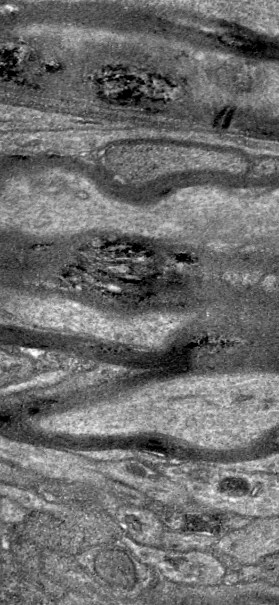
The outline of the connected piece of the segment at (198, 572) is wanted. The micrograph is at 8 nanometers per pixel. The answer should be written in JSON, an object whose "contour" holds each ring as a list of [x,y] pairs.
{"contour":[[[124,532],[119,540],[131,551],[131,553],[143,564],[149,566],[157,574],[157,579],[165,579],[178,586],[201,585],[212,586],[222,582],[227,572],[226,566],[211,551],[174,551],[161,547],[143,545],[133,540]]]}

